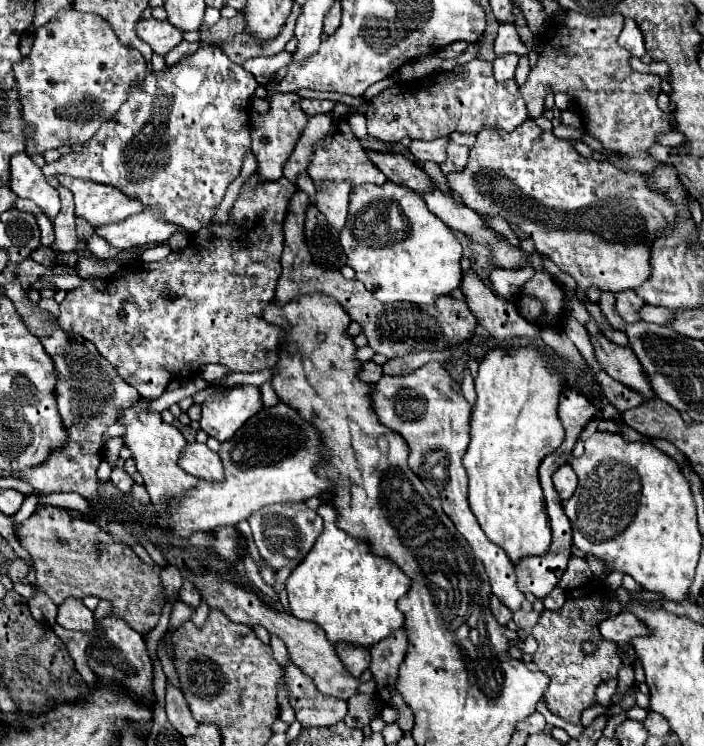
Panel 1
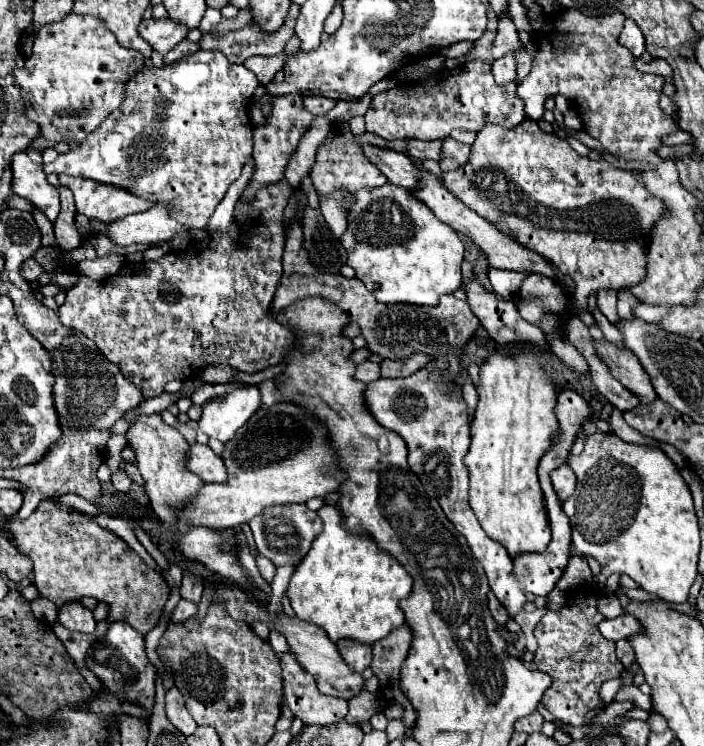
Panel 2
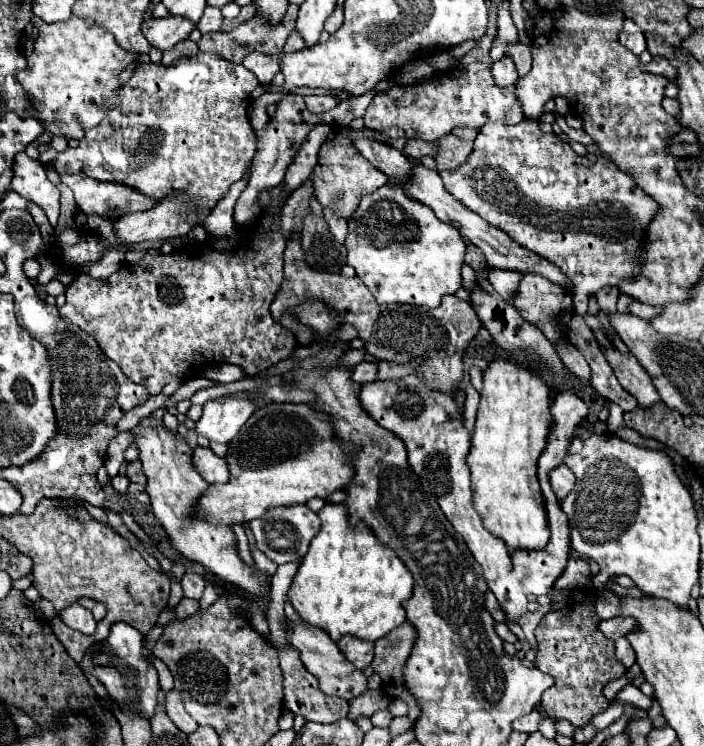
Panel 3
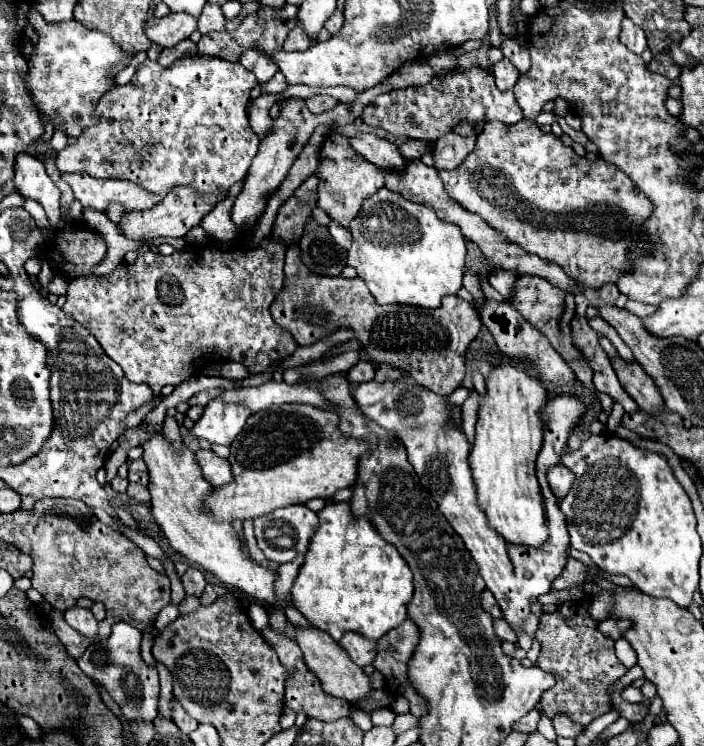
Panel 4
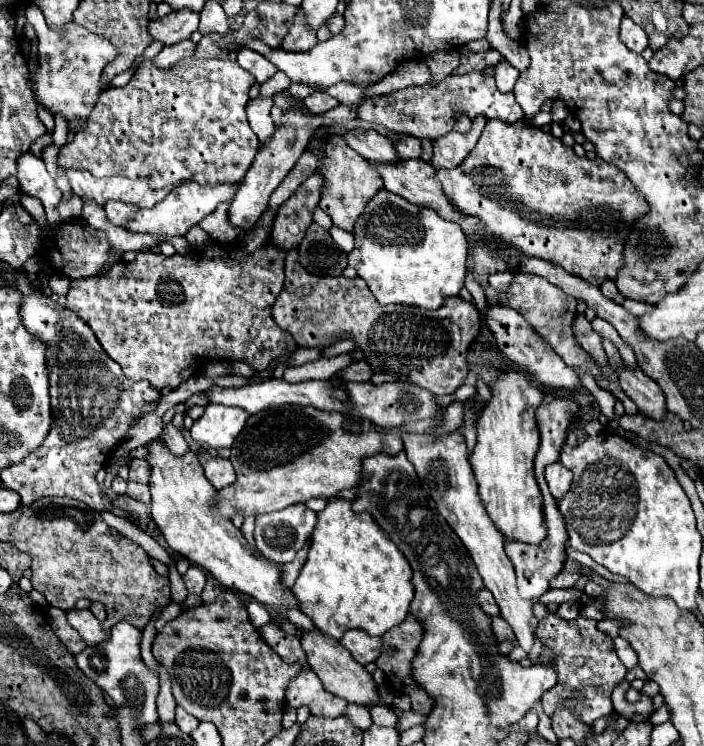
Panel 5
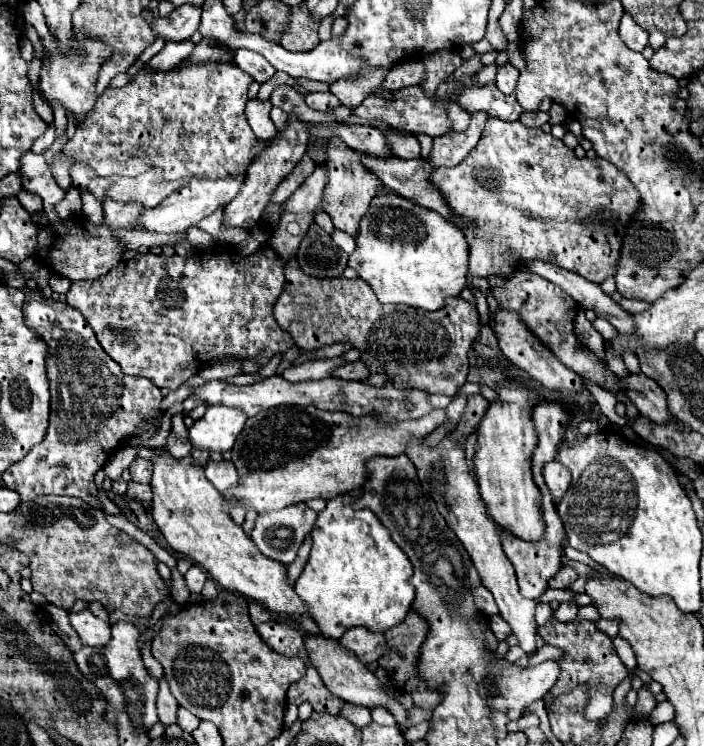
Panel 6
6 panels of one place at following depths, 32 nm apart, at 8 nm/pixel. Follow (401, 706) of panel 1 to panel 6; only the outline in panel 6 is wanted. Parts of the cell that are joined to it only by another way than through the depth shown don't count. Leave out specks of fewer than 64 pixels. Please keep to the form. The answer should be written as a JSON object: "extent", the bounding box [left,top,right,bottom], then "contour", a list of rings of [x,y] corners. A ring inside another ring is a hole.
{"extent":[380,610,442,710],"contour":[[[410,610],[408,616],[404,618],[404,622],[392,626],[390,630],[386,630],[386,652],[384,656],[380,658],[380,666],[384,666],[388,672],[390,672],[390,678],[396,682],[398,690],[406,690],[412,694],[414,698],[414,704],[416,706],[422,706],[422,708],[428,708],[428,710],[434,710],[440,700],[442,700],[442,692],[438,692],[436,688],[430,688],[430,684],[420,678],[420,672],[418,672],[418,658],[420,658],[420,646],[424,644],[426,636],[428,636],[428,622],[424,620],[424,616],[420,616],[416,610]]]}

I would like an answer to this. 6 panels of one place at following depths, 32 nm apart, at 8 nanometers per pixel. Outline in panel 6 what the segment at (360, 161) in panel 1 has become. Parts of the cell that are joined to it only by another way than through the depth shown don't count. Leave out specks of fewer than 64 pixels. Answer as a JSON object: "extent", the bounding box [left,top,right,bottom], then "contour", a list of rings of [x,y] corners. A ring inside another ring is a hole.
{"extent":[324,138,380,238],"contour":[[[330,138],[328,142],[328,184],[324,188],[324,210],[330,214],[334,226],[356,238],[356,228],[360,228],[360,220],[364,212],[368,212],[368,204],[374,198],[376,186],[380,184],[374,174],[370,174],[358,160],[356,152],[348,148],[340,138]],[[342,198],[348,198],[342,202]]]}

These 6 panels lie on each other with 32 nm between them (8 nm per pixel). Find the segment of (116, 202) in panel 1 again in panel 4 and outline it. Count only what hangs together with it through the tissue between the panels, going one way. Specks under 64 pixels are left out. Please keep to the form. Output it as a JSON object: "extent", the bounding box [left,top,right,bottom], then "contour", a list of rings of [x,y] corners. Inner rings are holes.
{"extent":[62,172,164,210],"contour":[[[66,172],[62,178],[72,186],[82,206],[96,210],[106,210],[110,202],[120,202],[128,210],[146,210],[164,198],[164,194],[152,194],[130,180],[100,180],[86,172]]]}

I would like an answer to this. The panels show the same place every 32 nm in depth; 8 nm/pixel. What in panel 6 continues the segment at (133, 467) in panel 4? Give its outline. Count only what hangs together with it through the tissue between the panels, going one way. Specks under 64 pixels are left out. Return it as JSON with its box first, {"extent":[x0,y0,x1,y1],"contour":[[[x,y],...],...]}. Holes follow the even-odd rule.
{"extent":[130,458,152,484],"contour":[[[136,458],[130,464],[130,474],[132,474],[134,482],[146,482],[148,484],[150,476],[152,476],[152,462],[144,460],[144,458]]]}

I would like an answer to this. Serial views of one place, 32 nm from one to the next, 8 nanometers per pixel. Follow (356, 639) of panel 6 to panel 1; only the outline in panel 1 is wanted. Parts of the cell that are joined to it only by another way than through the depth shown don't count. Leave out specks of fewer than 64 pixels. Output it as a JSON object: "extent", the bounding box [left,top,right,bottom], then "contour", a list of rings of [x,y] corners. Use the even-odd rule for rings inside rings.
{"extent":[336,642,370,676],"contour":[[[338,642],[336,652],[344,666],[354,674],[360,676],[370,666],[370,650],[366,646],[356,646],[348,642]]]}

